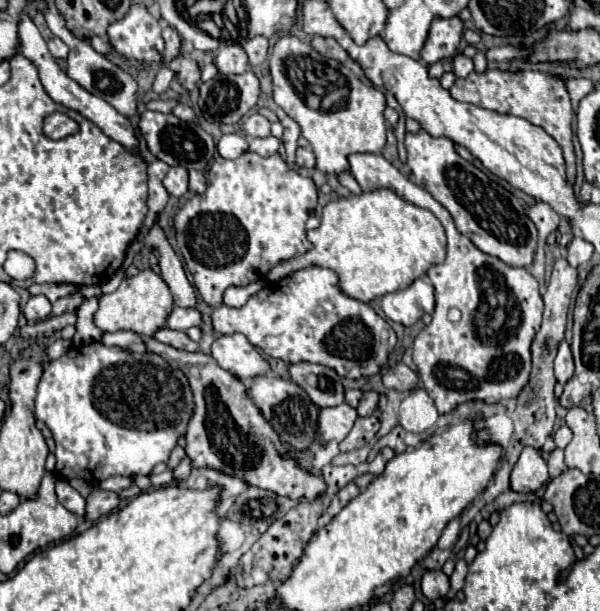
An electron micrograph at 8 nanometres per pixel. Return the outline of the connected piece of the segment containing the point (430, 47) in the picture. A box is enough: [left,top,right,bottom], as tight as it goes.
[420,16,464,66]

